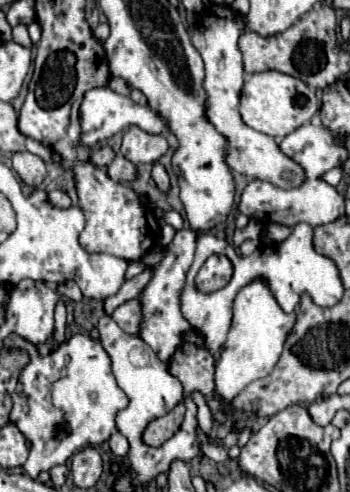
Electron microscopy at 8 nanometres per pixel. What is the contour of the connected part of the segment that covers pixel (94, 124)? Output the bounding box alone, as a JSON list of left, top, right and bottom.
[80,87,168,147]

